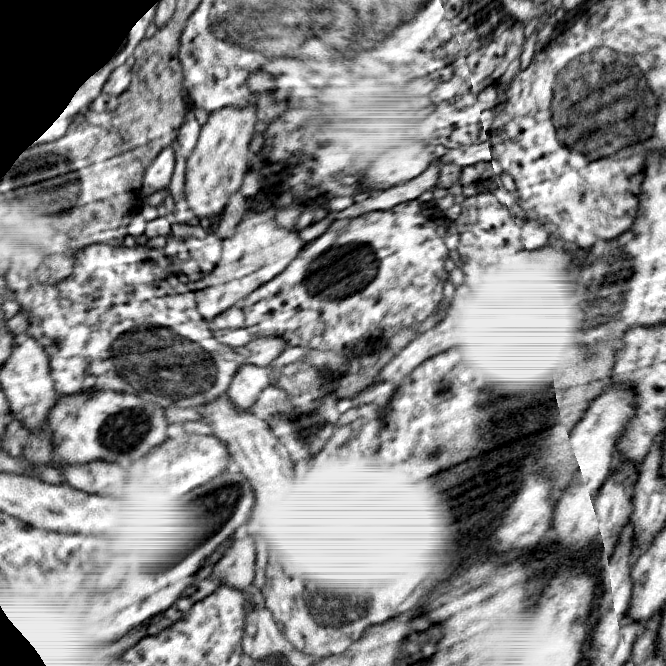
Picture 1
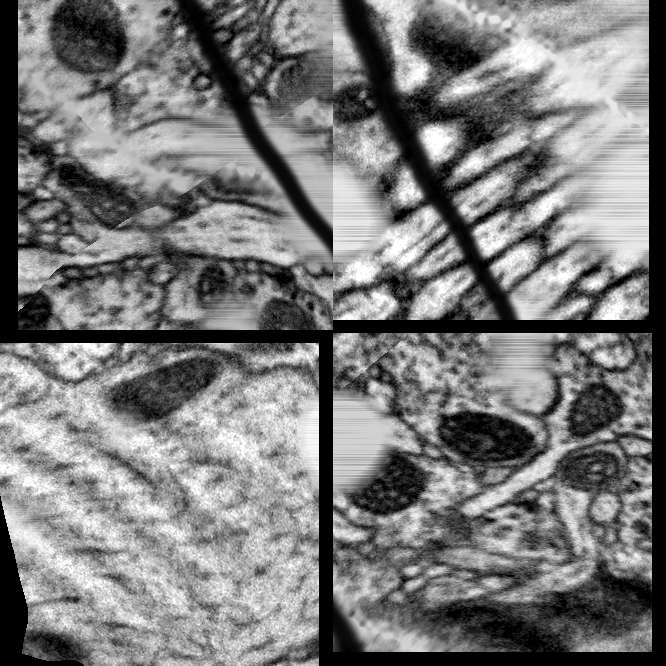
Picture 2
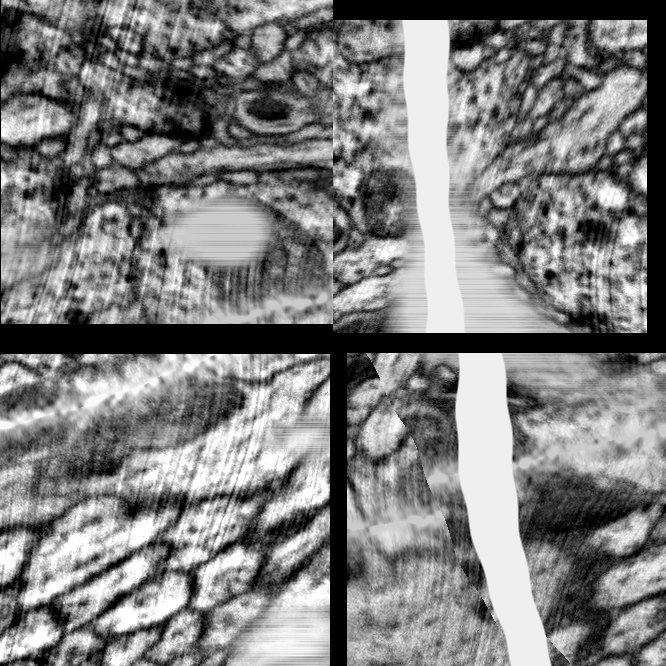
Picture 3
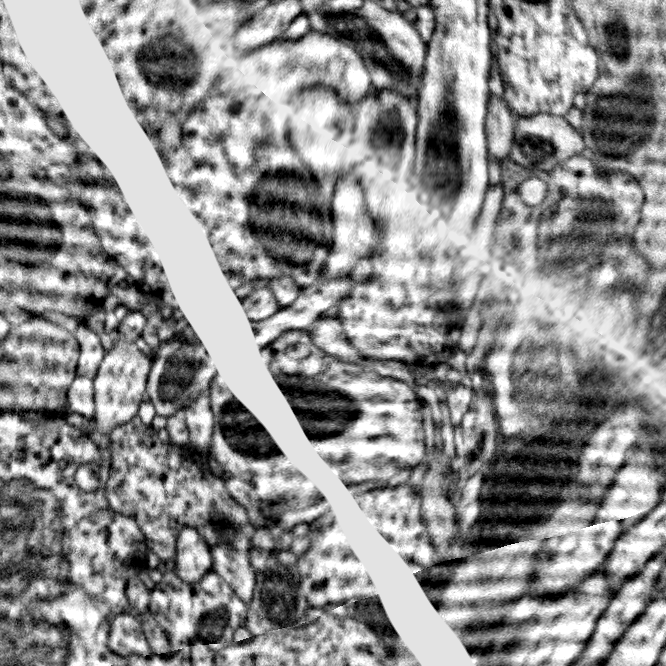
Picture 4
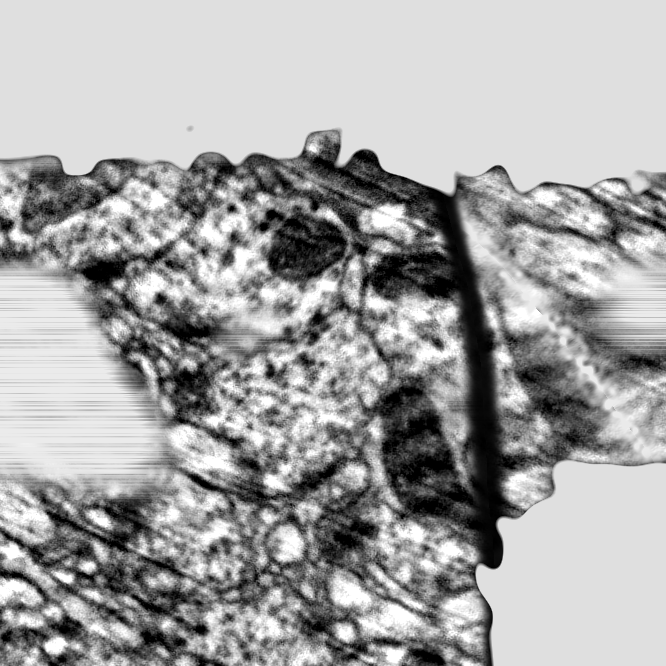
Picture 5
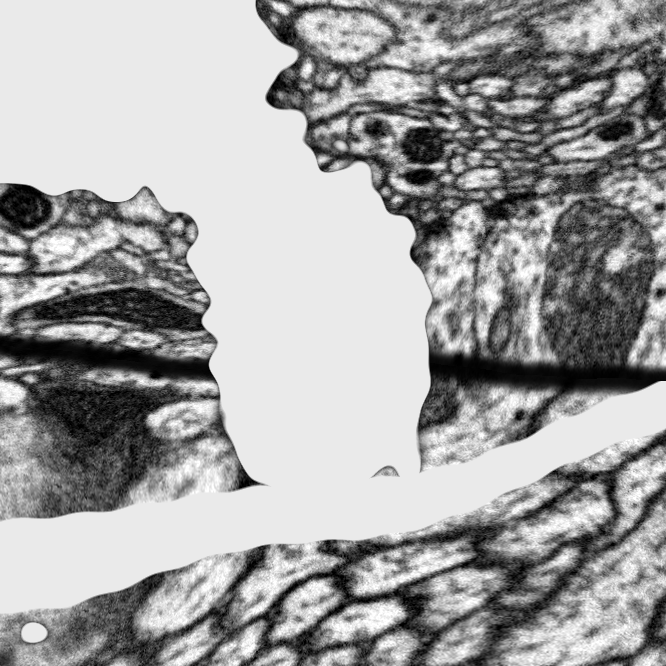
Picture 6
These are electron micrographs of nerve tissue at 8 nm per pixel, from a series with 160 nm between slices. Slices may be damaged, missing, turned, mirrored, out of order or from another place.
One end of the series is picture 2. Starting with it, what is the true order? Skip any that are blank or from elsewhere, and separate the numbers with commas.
2, 4, 1, 3, 6, 5

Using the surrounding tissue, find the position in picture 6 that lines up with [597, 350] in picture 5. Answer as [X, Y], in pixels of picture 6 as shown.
[51, 457]

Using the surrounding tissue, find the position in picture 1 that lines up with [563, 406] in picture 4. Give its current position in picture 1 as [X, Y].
[482, 466]

